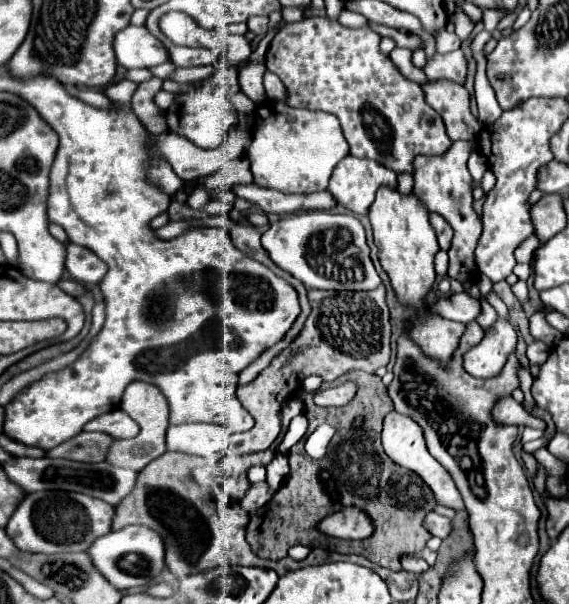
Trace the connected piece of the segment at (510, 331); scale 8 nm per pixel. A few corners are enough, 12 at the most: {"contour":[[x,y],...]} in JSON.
{"contour":[[498,319],[466,353],[464,369],[488,379],[516,349],[516,329]]}

